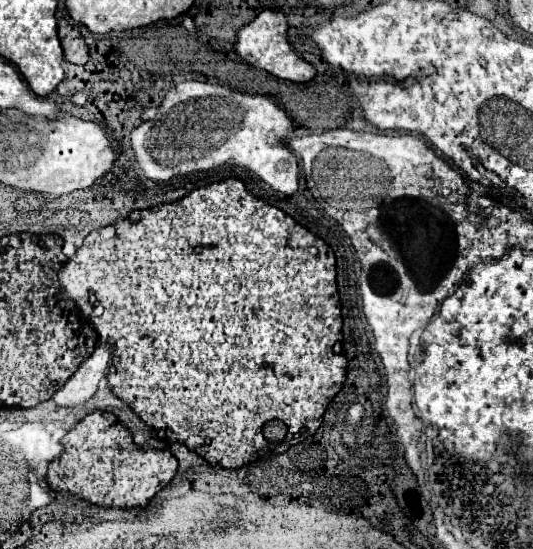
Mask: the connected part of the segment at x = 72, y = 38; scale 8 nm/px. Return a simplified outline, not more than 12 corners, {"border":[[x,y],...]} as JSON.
{"border":[[59,21],[65,59],[85,65],[87,43],[79,27]]}

